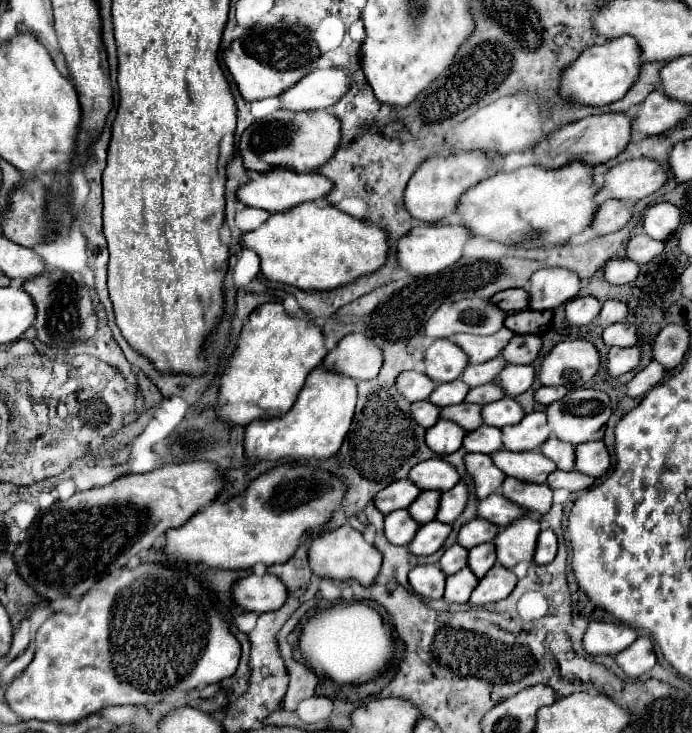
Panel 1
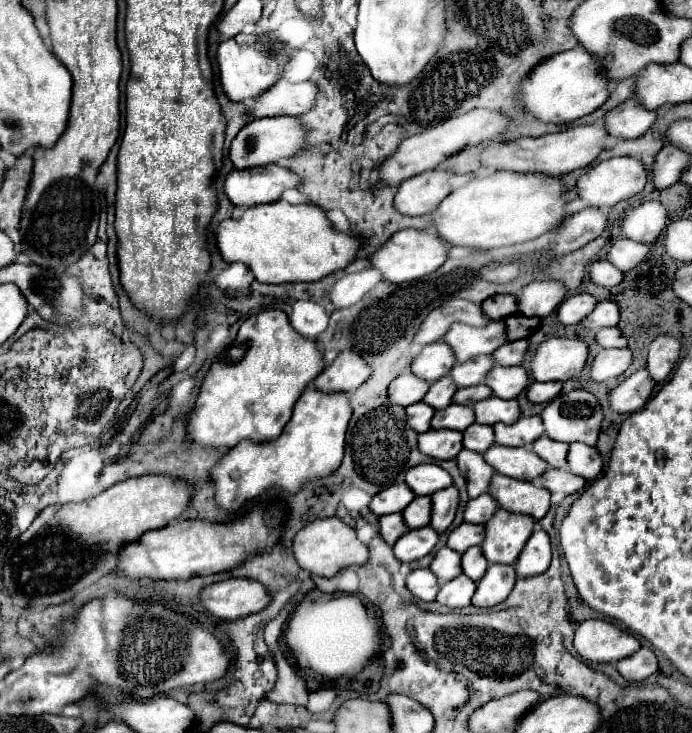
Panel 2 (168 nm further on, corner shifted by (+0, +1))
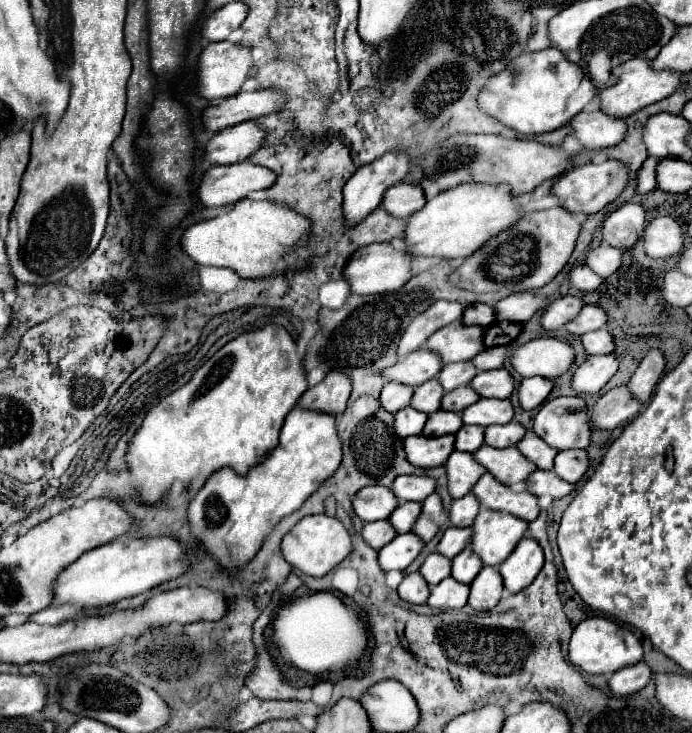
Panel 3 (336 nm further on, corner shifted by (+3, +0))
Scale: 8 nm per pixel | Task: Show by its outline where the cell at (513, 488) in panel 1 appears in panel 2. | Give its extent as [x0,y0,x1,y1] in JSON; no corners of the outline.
[490,474,550,520]

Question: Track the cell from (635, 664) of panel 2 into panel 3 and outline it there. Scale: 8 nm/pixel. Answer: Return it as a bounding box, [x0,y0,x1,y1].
[609,661,651,697]

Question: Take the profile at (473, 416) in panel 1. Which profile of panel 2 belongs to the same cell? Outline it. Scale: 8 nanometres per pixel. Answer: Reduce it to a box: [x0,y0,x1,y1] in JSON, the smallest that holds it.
[432,404,476,432]

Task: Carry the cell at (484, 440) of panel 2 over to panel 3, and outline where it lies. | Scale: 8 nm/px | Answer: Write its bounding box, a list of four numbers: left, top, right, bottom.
[455,425,483,453]

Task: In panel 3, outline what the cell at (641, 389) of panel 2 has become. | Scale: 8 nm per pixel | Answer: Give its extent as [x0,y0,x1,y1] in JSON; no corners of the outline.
[591,387,643,431]

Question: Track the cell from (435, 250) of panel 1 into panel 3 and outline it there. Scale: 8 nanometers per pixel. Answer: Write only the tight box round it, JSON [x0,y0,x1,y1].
[345,243,413,295]

